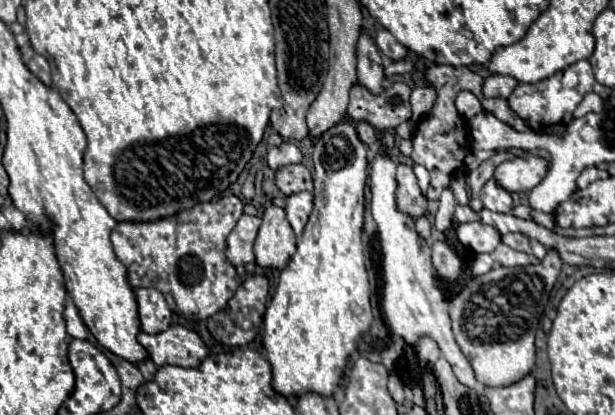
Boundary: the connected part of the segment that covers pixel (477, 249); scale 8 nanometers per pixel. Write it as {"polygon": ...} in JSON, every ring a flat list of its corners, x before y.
{"polygon":[[472,221,472,223,466,223,466,225,458,225,456,235,458,235,458,241,466,247,470,245,470,249,474,253,488,253,488,251,496,249,500,239,502,239,500,233,492,225,486,225,482,221]]}

